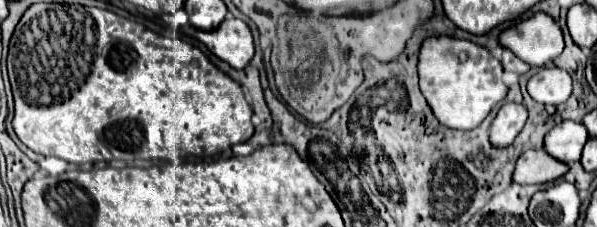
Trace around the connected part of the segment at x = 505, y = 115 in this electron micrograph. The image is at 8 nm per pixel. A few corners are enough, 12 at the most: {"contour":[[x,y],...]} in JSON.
{"contour":[[503,104],[489,128],[493,146],[507,148],[523,130],[527,108]]}

